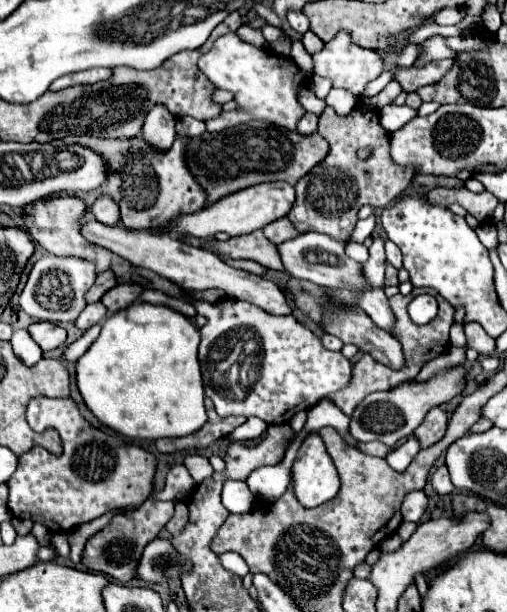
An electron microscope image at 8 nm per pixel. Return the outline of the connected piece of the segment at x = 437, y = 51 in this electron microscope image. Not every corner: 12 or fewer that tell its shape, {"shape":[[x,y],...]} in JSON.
{"shape":[[432,37],[414,67],[436,59],[454,59],[456,51],[444,45],[444,37]]}

